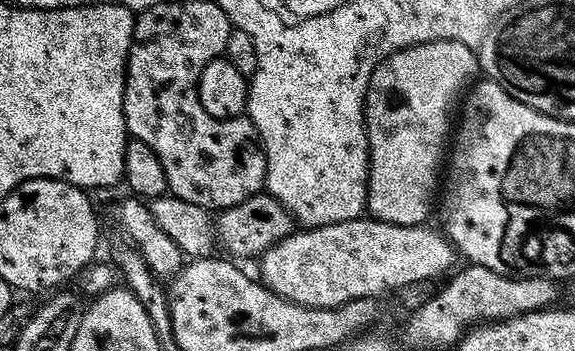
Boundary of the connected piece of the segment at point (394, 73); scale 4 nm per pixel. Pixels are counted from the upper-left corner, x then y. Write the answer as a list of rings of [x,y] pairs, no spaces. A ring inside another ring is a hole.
[[[448,40],[395,53],[375,71],[367,91],[367,141],[371,147],[367,212],[374,219],[418,228],[419,220],[436,211],[457,109],[480,76],[476,49]],[[419,88],[427,88],[421,98],[417,98]]]

